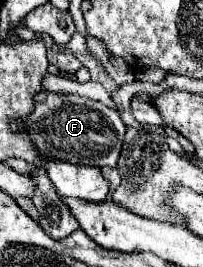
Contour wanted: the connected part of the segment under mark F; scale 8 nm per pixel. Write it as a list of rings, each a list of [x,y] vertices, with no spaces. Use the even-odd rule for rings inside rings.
[[[40,92],[36,96],[36,108],[28,118],[28,132],[42,156],[104,168],[116,166],[126,126],[120,114],[102,102],[76,94],[58,96],[56,92]]]

